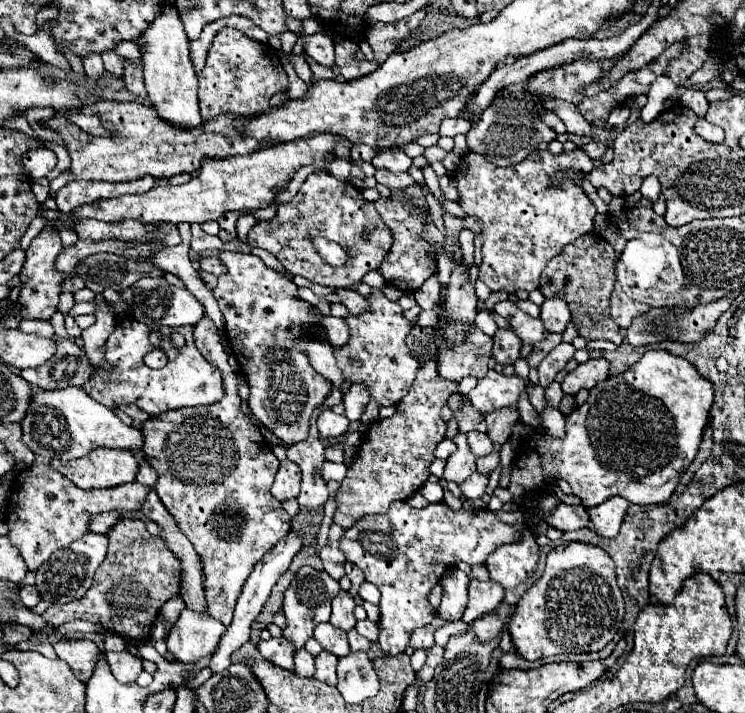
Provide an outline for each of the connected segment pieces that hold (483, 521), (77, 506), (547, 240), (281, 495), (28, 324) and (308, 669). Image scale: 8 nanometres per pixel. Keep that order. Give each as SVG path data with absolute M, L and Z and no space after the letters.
M395 500L389 512L367 514L347 528L339 546L345 558L363 570L365 580L379 588L381 620L377 642L387 656L397 656L407 650L413 630L429 626L435 618L437 612L427 596L449 566L457 560L483 564L497 546L517 538L515 526L503 524L491 510L453 512L445 502L417 510L405 500Z
M35 462L33 466L19 472L19 476L13 482L13 492L9 496L5 516L5 524L9 526L7 538L15 548L19 548L29 570L37 570L41 564L49 560L53 552L81 538L89 530L89 522L95 516L109 510L135 512L141 508L145 494L147 486L139 482L129 482L113 488L83 490L69 482L69 478L57 472L51 464Z
M579 148L561 154L535 150L523 162L509 168L497 168L481 154L467 152L453 180L459 190L457 204L465 214L481 220L483 262L479 266L479 280L493 292L503 288L509 292L519 288L531 292L539 288L539 276L547 262L563 246L593 232L597 210L581 188L583 178L591 170L591 158Z
M285 460L279 466L279 472L275 476L275 482L271 486L271 494L283 502L289 498L297 498L299 494L299 486L301 486L301 470L295 462Z
M23 320L19 328L27 334L35 334L35 336L41 336L41 338L53 338L55 336L53 326L47 320Z
M299 648L295 652L295 672L303 676L313 676L315 672L315 658L305 648Z

